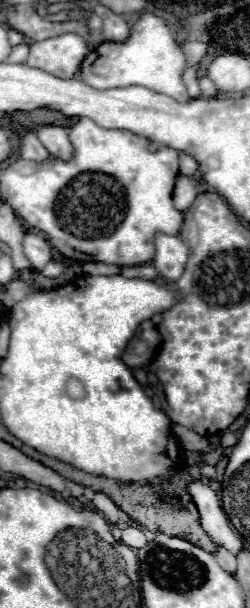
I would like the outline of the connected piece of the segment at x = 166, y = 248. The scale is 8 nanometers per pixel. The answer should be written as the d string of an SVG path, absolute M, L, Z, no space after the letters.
M157 234L155 246L157 246L157 252L153 258L153 266L157 268L157 272L169 282L179 280L187 264L187 254L189 254L185 242L179 236Z

